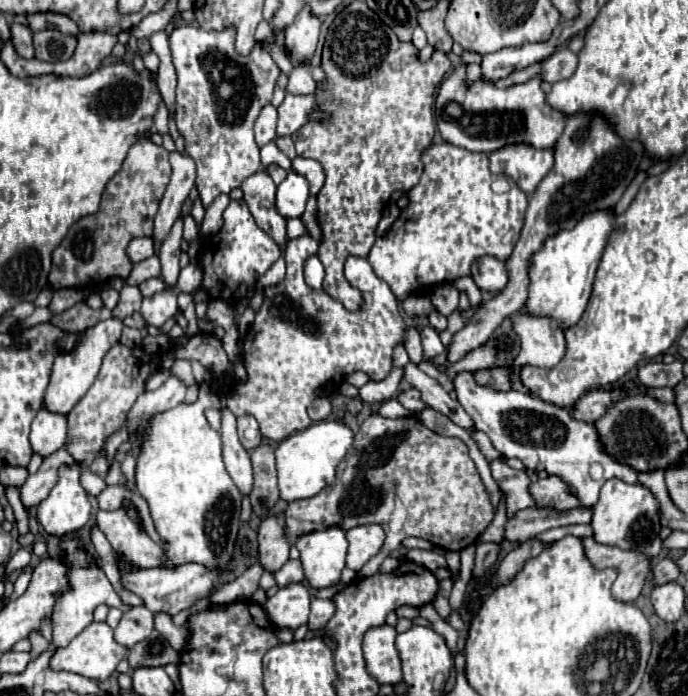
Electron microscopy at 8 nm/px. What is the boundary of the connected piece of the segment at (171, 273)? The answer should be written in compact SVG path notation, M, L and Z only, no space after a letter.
M183 215L175 221L171 233L165 237L163 245L161 245L161 277L165 277L165 281L169 281L169 287L173 287L177 283L177 275L179 275L179 255L181 255L181 241L183 241Z

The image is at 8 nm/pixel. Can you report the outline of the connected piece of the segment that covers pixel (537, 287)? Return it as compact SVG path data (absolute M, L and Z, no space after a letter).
M599 209L581 217L573 229L561 229L555 235L549 235L543 241L543 247L531 257L529 297L525 303L527 313L555 317L561 321L561 327L575 325L587 307L595 271L613 231L615 213L611 209Z

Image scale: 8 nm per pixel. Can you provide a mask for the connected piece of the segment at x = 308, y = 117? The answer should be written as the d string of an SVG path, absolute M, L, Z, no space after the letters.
M287 93L285 101L279 105L277 135L291 135L309 121L327 121L329 113L321 107L315 93L311 95L291 95Z

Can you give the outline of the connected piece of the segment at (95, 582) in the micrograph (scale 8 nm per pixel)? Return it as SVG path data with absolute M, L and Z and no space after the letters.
M77 537L73 539L65 539L61 543L61 549L65 551L65 557L73 563L73 569L69 573L69 579L71 579L71 591L59 595L59 601L57 601L57 609L53 613L53 643L57 647L67 647L69 641L79 635L91 621L93 621L93 611L97 605L105 603L109 607L121 607L121 601L119 597L115 595L111 583L107 581L105 573L95 565L95 557L91 553L87 553L83 547L81 547L81 541Z

